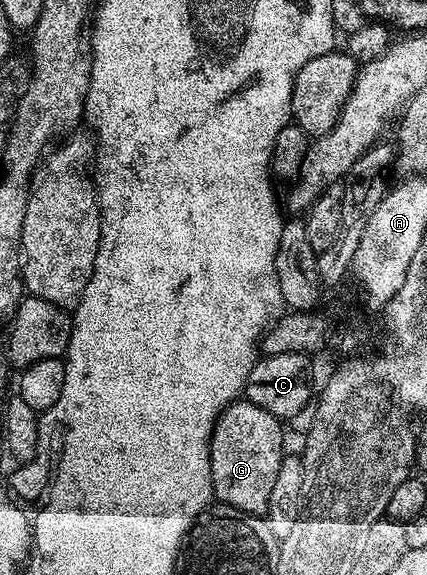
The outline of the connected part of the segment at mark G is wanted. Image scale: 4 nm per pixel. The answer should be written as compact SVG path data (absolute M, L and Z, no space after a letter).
M240 398L219 416L211 432L209 466L211 467L211 490L220 505L236 508L249 516L266 513L269 494L273 494L273 482L281 470L282 432L280 417L261 410L246 398Z

